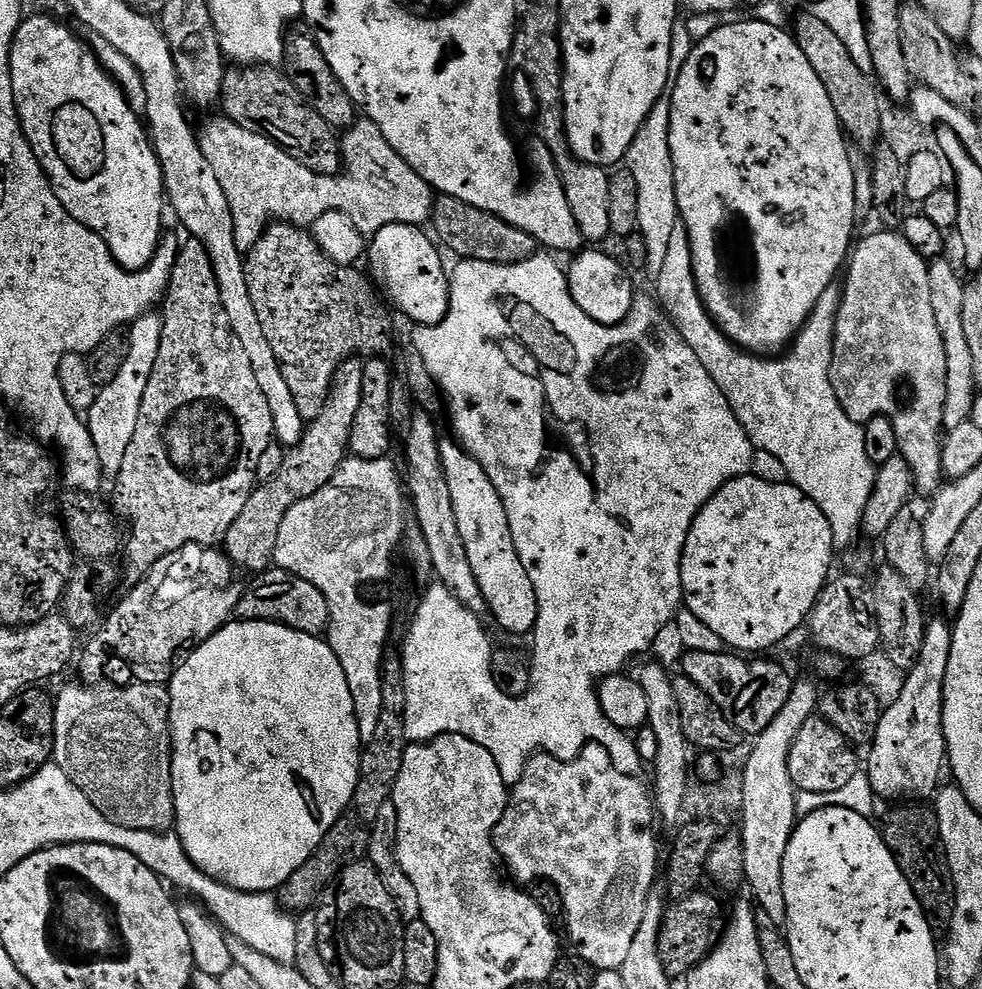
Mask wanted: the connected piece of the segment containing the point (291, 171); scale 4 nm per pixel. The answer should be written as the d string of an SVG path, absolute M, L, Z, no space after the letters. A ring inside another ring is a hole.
M219 118L212 120L199 133L200 149L218 174L218 182L222 182L222 190L226 190L226 198L230 202L230 210L234 218L234 234L236 245L242 253L252 251L260 241L264 229L270 221L283 222L293 226L310 226L327 212L341 212L354 222L354 226L365 238L372 238L376 232L391 224L404 223L424 226L432 219L434 189L423 178L410 168L399 157L390 142L382 134L376 123L367 118L357 119L348 127L340 140L340 158L342 171L334 176L320 176L314 170L302 166L285 148L280 148L270 138L258 134L254 130L246 130L233 120Z

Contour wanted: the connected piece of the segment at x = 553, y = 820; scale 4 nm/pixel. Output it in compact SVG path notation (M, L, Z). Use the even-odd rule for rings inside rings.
M590 744L586 745L583 750L580 752L579 756L576 756L573 760L559 760L558 758L554 758L553 756L549 756L547 754L537 754L532 756L528 760L528 765L524 767L524 773L522 774L522 778L519 780L517 784L511 785L510 795L508 797L508 805L506 806L506 810L502 814L502 818L498 822L498 826L494 830L494 834L492 835L492 840L496 844L496 854L497 857L502 861L503 867L504 864L509 868L510 871L513 872L514 875L517 876L518 879L521 880L519 883L521 885L528 884L531 880L549 880L550 883L553 884L554 887L560 891L560 896L564 899L564 916L568 919L568 936L570 939L576 943L576 948L574 948L575 955L581 956L582 959L585 960L588 964L592 965L593 969L602 971L602 972L614 972L619 970L622 966L622 962L626 962L626 954L630 950L630 945L634 942L634 934L638 934L638 926L642 922L642 910L646 906L646 902L648 901L648 897L653 895L654 888L652 888L652 882L657 881L658 868L656 872L656 836L652 833L652 816L654 817L654 800L650 795L649 789L648 792L643 788L642 785L639 784L639 779L636 776L627 776L626 774L622 774L618 770L614 770L614 766L610 762L610 758L606 754L606 750L600 744Z

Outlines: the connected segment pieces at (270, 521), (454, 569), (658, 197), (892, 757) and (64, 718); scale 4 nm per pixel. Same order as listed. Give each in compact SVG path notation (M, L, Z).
M353 358L344 360L342 366L338 366L326 406L322 406L322 414L310 421L296 447L287 451L278 474L253 488L246 506L242 506L242 514L234 518L234 526L230 526L224 535L222 548L237 569L244 571L245 568L248 574L269 571L274 561L274 546L278 542L278 526L282 526L282 518L286 518L298 501L322 490L349 455L348 439L354 426L354 414L358 414L358 406L362 402L364 365L363 359Z
M418 412L407 421L408 429L404 432L404 460L408 463L406 492L414 513L414 524L420 527L419 539L426 546L431 571L436 571L435 579L445 584L462 606L480 614L486 608L484 595L474 578L474 570L470 570L470 558L466 558L462 534L458 534L458 518L454 518L454 504L450 502L450 488L446 486L440 462L441 439L436 436L436 426L431 418L424 412Z
M684 21L674 24L670 44L670 73L667 75L665 90L658 98L654 110L642 122L634 142L630 142L630 150L626 157L626 170L634 174L634 182L638 182L638 236L644 239L644 260L648 263L649 277L662 274L662 266L666 259L668 243L674 226L680 220L680 211L676 205L676 183L674 182L674 166L670 150L670 110L672 109L674 89L678 77L689 60L694 47L694 39Z
M929 619L924 625L922 650L918 650L914 666L907 669L901 693L881 711L876 737L870 742L872 753L868 756L868 776L866 776L866 782L873 787L875 797L879 799L896 800L908 794L920 796L922 788L930 788L935 793L941 787L940 771L945 771L946 768L942 710L946 666L950 666L951 645L952 624L949 621Z
M131 682L125 688L68 684L55 697L54 763L110 822L130 830L167 833L176 823L172 789L172 703L163 684Z

